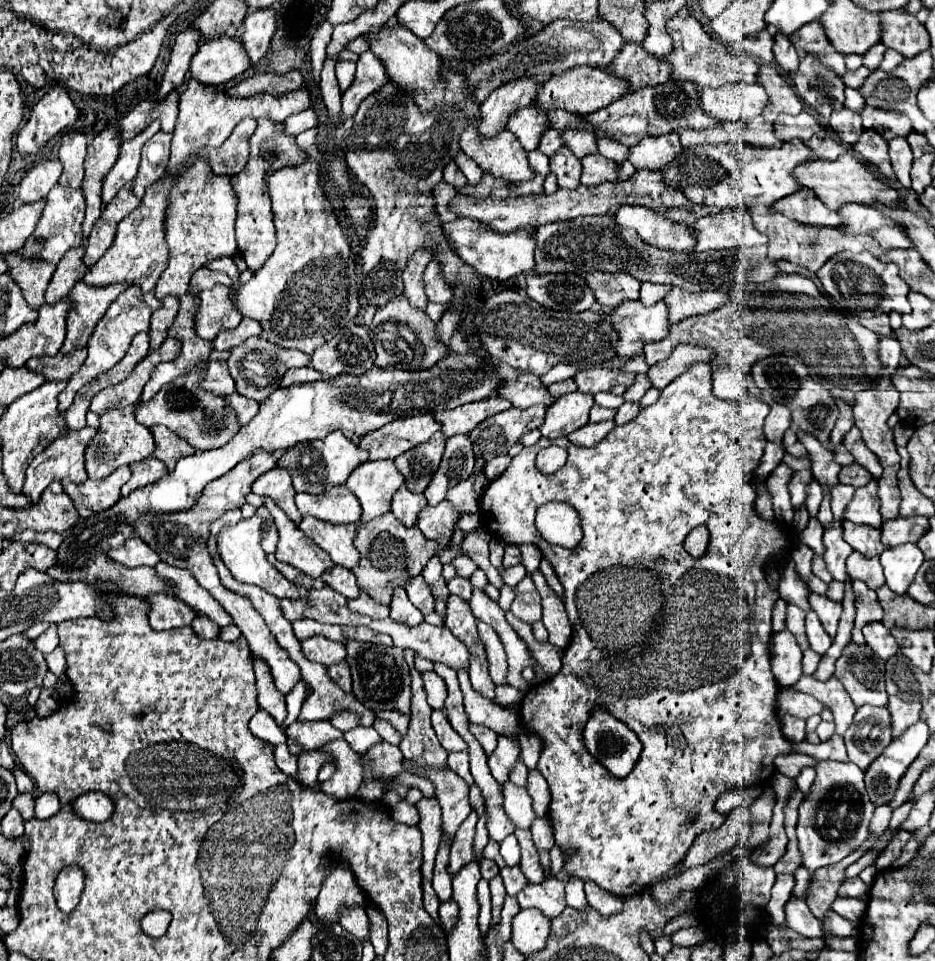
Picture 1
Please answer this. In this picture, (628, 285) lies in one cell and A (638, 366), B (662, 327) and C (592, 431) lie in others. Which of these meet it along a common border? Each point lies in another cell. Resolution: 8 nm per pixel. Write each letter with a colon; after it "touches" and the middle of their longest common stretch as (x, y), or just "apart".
A: apart
B: touches (624, 301)
C: apart

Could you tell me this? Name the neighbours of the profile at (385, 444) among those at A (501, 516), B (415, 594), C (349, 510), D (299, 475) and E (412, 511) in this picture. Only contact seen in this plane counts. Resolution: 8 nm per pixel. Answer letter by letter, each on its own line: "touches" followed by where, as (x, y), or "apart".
A: apart
B: apart
C: apart
D: touches (365, 451)
E: apart

